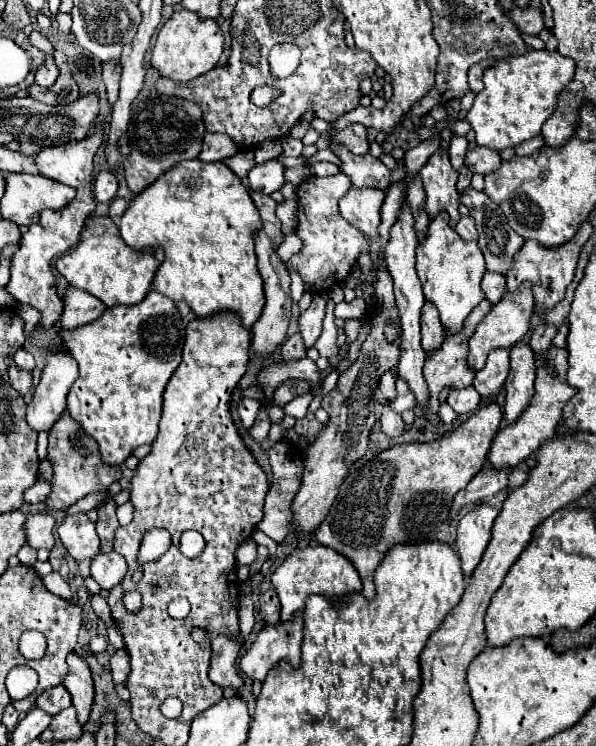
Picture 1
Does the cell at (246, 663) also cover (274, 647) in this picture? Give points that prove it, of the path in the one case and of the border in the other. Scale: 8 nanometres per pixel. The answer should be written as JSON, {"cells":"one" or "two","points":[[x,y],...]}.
{"cells":"one","points":[[273,658]]}

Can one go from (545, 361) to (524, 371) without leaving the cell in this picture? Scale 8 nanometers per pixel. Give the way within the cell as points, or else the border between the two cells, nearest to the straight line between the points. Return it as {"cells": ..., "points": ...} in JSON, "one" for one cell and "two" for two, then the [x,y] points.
{"cells":"two","points":[[503,424],[512,425],[512,423],[517,422],[525,408],[531,403],[531,398],[535,395],[536,366],[534,353]]}

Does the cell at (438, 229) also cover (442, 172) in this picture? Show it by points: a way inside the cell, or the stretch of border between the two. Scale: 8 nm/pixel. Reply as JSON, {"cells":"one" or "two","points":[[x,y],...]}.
{"cells":"two","points":[[432,217],[435,216],[435,214],[438,214],[439,212],[445,211],[450,216],[450,225],[455,229]]}

